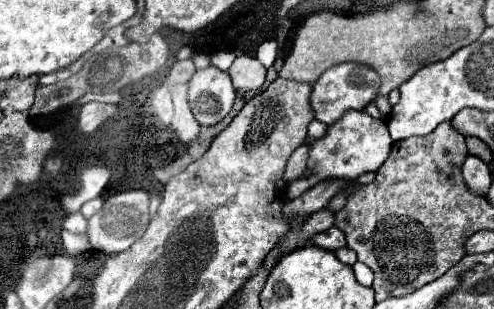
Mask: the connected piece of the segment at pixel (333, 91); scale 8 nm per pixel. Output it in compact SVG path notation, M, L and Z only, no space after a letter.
M353 61L339 63L339 65L327 69L315 81L315 87L311 93L311 107L315 111L315 117L327 125L333 125L351 109L363 111L379 93L379 85L381 85L381 81L379 81L379 75L375 69L371 69L363 63L353 63Z

